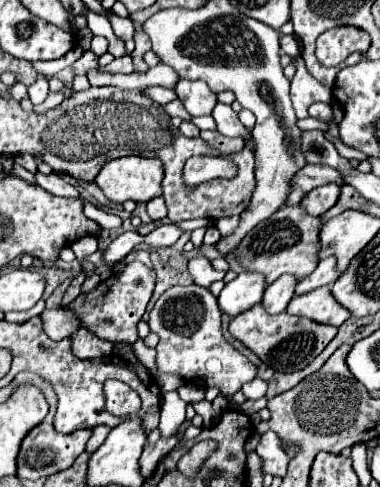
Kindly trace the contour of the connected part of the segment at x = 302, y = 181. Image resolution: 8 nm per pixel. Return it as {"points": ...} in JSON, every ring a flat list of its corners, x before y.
{"points":[[306,165,302,171,296,173,294,177,294,187,300,187,302,191,312,191,320,185,326,183,336,183,336,185,344,185,344,177,340,175,340,171,332,169,332,167,324,167,324,165]]}

